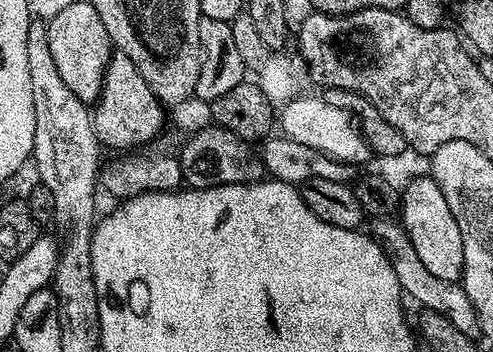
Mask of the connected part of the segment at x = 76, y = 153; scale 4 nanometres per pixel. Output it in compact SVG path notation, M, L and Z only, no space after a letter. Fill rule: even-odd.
M29 22L28 44L26 45L26 61L30 61L30 86L34 89L34 145L32 146L32 159L36 163L36 171L40 174L39 182L50 193L54 193L55 219L62 219L68 215L68 227L63 232L64 239L62 249L76 249L90 253L92 244L92 229L98 222L96 215L96 187L98 191L98 176L102 171L100 154L102 148L96 141L96 134L92 128L92 113L89 104L78 101L74 93L70 93L66 81L58 74L58 68L54 65L54 57L50 57L50 45L48 44L48 28L43 22Z

